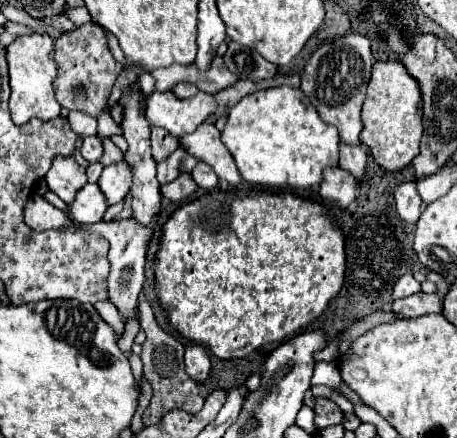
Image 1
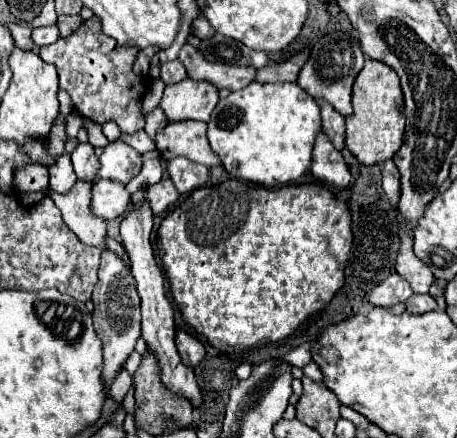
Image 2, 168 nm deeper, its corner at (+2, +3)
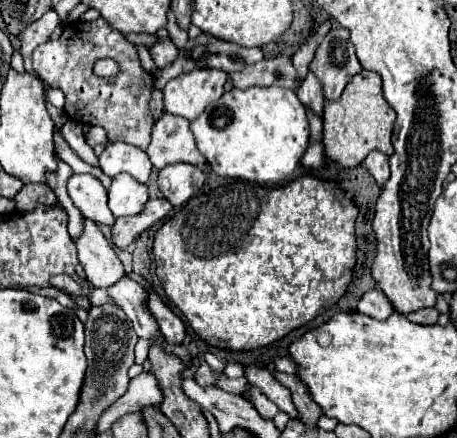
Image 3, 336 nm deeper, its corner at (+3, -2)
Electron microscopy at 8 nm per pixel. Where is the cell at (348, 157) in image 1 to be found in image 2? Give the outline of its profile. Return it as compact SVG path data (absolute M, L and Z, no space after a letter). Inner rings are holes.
M315 99L319 109L321 109L321 121L323 121L323 131L329 135L331 143L337 149L345 147L345 121L343 117L329 105L325 99Z

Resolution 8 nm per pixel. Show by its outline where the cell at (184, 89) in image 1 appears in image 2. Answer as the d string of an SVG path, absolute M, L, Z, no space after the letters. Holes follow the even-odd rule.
M173 59L173 61L167 61L167 63L161 65L161 79L163 79L167 85L177 83L177 81L181 81L181 79L185 79L185 77L187 77L187 71L185 71L185 67L181 65L179 59Z

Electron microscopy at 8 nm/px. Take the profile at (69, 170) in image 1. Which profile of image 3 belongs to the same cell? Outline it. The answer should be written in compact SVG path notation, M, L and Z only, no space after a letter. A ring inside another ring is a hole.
M84 218L84 232L76 240L76 248L86 278L94 286L106 288L116 284L124 276L124 266L118 260L112 244L102 234L98 222Z

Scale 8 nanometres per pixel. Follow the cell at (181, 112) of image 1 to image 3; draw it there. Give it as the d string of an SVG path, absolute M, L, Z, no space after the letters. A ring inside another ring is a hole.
M194 70L170 80L164 86L164 110L196 120L204 108L224 94L228 74L222 70Z

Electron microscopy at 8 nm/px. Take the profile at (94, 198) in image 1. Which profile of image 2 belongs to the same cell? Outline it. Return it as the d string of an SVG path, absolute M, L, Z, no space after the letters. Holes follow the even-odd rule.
M97 181L93 185L93 201L91 209L95 215L103 219L115 219L123 215L131 205L131 195L119 181Z

